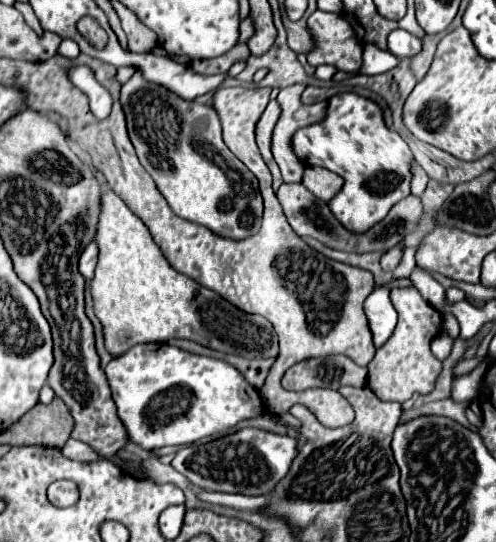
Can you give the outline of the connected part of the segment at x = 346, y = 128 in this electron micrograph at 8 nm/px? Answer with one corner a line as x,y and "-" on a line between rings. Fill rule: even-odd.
355,93
331,97
323,123
299,129
291,137
291,147
305,167
325,167
343,177
345,183
341,191
327,205
351,231
367,231
379,223
397,201
409,195
413,153
399,133
387,129
381,107
371,99

